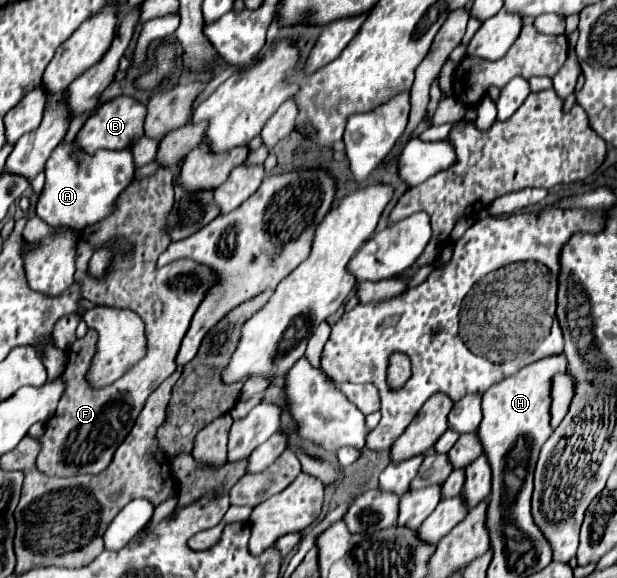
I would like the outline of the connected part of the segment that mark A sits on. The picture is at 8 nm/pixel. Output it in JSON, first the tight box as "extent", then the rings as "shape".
{"extent":[36,143,136,231],"shape":[[[62,143],[50,153],[44,171],[46,185],[40,195],[36,215],[52,227],[66,225],[82,231],[86,225],[96,225],[114,213],[116,199],[132,183],[136,165],[130,147],[86,155],[84,151],[76,149],[74,143]]]}

